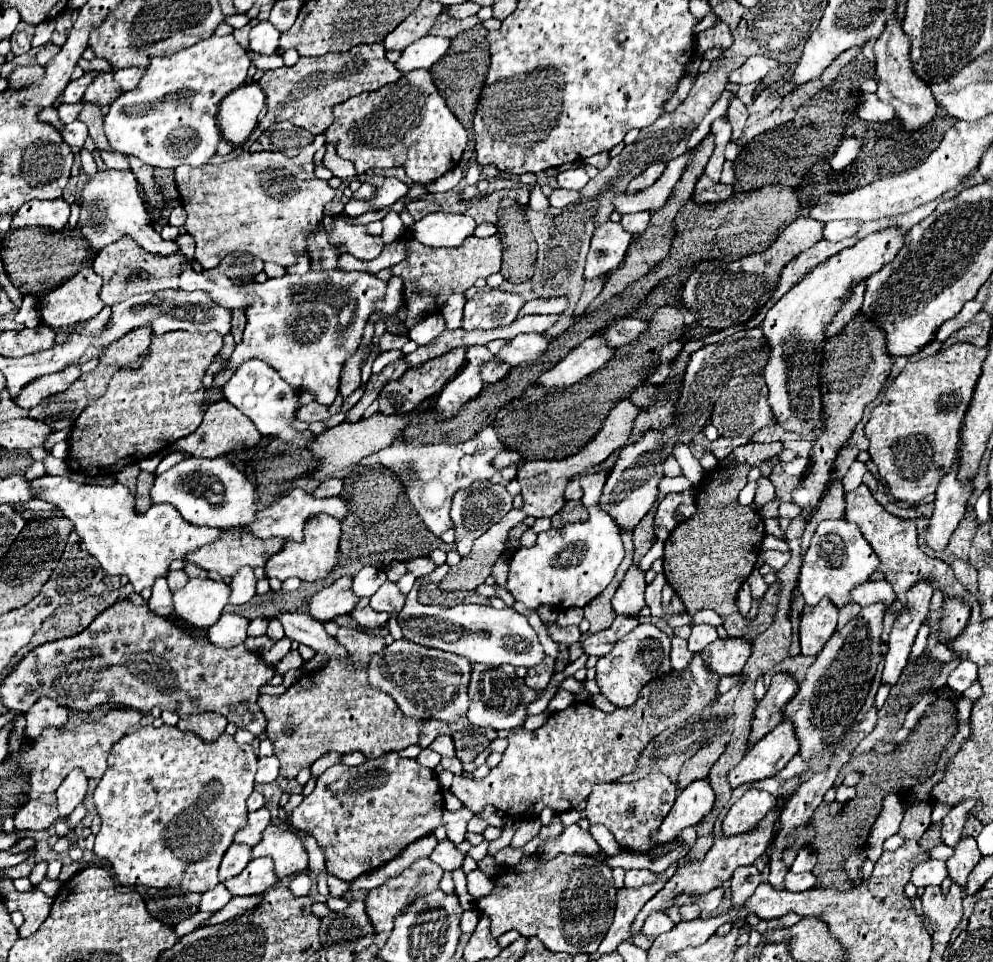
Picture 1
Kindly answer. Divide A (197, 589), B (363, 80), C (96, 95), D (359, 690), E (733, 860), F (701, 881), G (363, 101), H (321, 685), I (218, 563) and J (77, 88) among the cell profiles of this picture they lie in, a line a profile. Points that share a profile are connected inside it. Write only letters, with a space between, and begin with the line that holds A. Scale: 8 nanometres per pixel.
A
B
C
D H
E F
G
I
J

